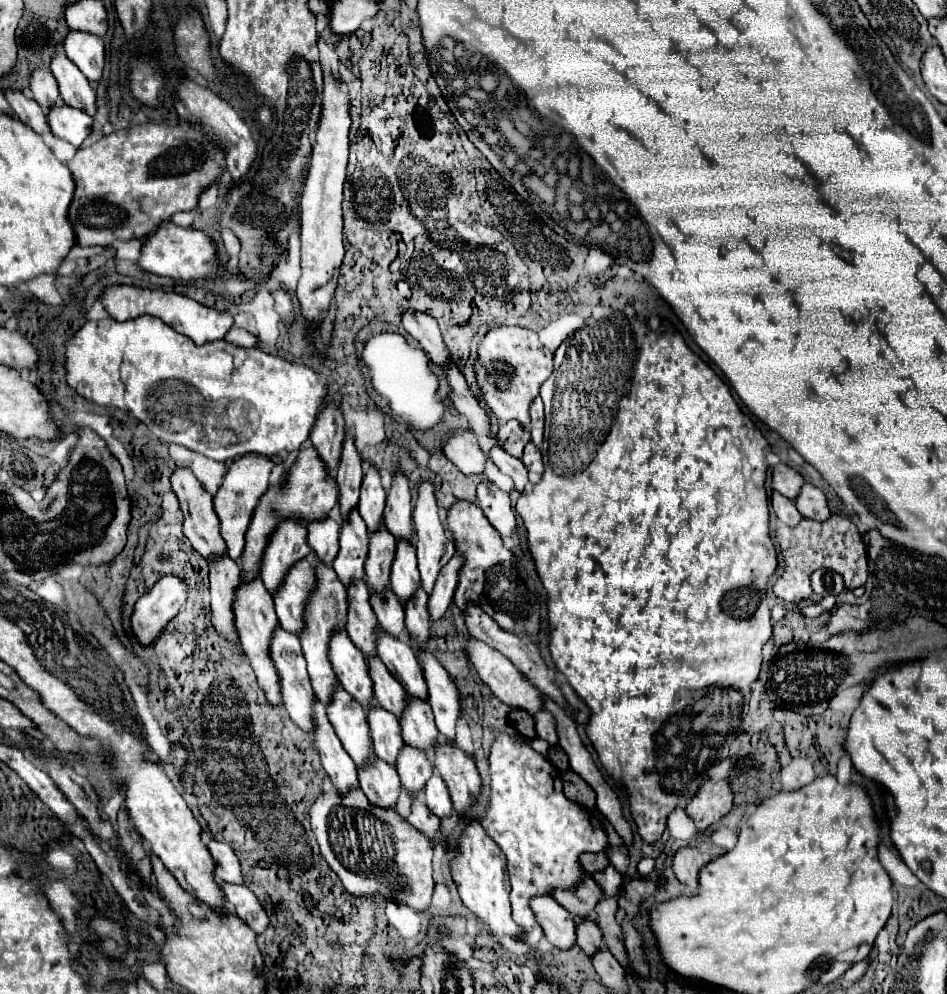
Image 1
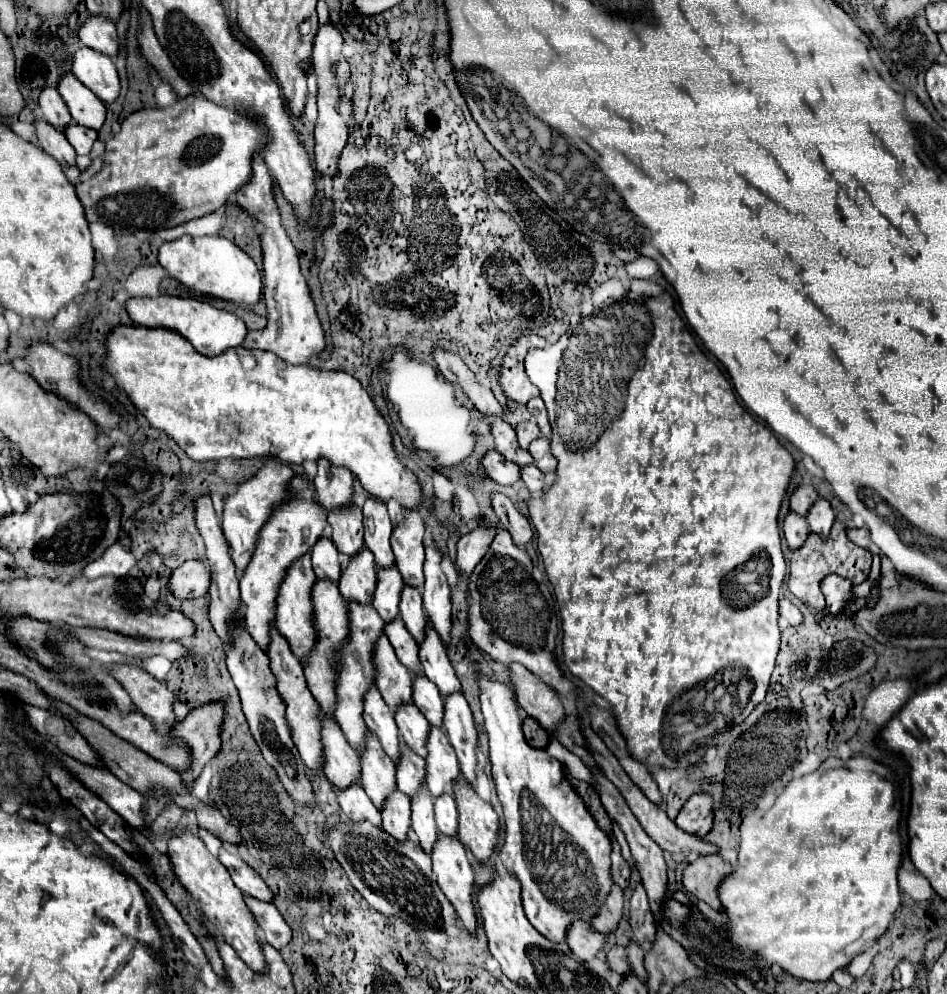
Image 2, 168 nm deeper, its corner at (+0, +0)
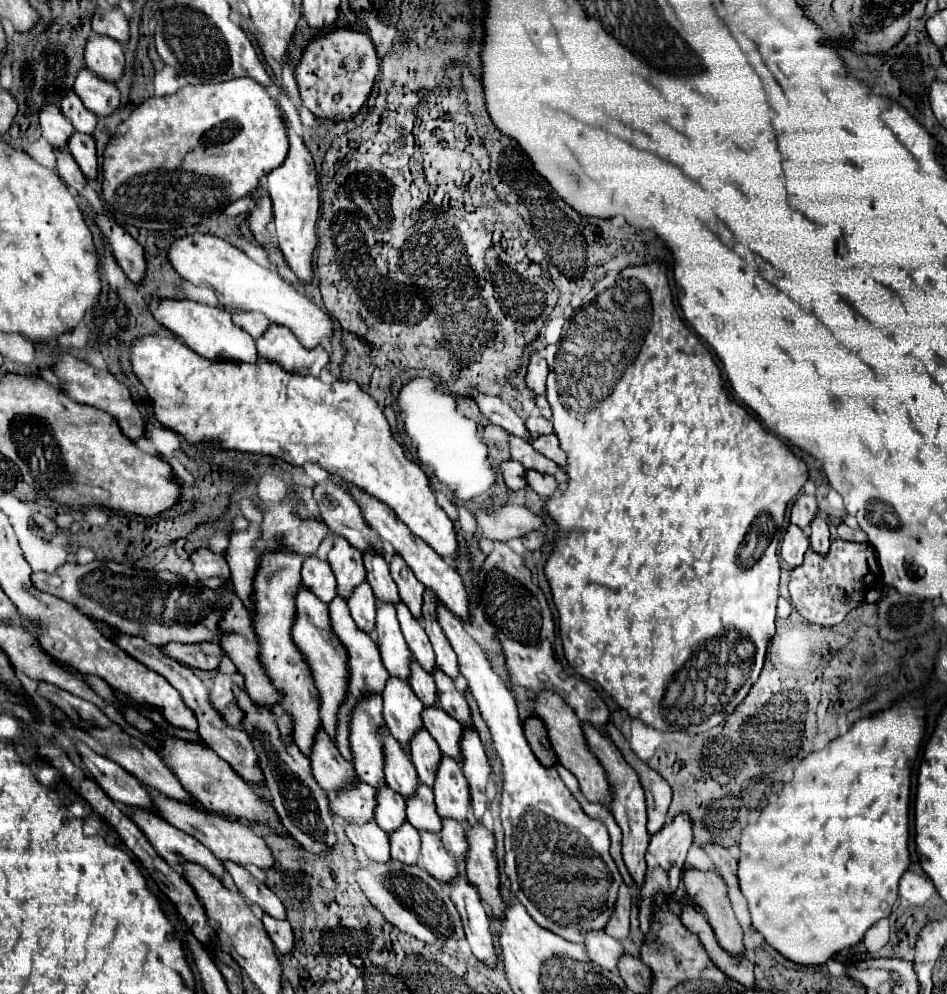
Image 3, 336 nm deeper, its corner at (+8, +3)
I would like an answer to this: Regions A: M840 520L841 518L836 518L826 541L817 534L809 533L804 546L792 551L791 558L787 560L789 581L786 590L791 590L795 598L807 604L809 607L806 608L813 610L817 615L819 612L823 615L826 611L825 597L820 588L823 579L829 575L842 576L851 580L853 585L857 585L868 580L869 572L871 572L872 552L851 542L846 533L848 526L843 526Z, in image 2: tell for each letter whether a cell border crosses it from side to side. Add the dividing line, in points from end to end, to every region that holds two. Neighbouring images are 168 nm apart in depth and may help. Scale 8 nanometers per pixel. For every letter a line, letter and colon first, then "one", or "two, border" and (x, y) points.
A: one

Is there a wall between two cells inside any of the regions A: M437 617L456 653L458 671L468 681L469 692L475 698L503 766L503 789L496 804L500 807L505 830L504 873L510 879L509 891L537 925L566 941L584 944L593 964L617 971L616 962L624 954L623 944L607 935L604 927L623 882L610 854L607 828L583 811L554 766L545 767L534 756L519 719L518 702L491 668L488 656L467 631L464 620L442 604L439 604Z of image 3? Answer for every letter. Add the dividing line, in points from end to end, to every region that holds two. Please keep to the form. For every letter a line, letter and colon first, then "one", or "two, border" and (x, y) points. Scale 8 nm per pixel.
A: two, border (603, 930), (590, 929), (583, 936), (584, 943)

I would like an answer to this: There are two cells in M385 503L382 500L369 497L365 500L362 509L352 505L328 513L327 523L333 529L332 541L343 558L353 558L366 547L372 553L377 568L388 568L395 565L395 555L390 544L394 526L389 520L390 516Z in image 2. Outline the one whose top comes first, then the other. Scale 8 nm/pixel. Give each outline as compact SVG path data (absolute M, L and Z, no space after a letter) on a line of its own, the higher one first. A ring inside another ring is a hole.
M369 497L362 506L364 545L372 553L377 568L395 565L395 555L390 544L394 532L386 502Z
M356 505L328 513L327 523L332 530L332 541L340 555L350 559L365 549L362 509Z

